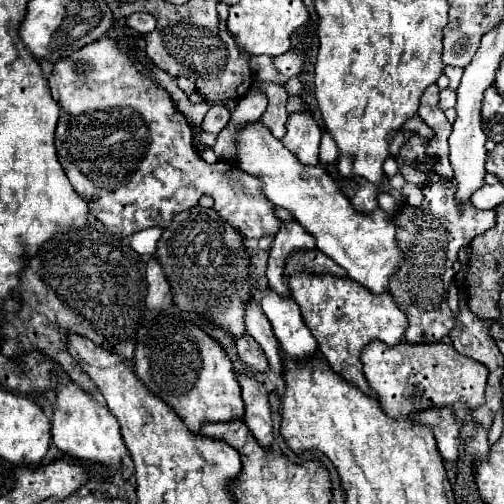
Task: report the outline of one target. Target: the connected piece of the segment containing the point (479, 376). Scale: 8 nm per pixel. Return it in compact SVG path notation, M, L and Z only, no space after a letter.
M370 342L362 352L362 366L372 392L376 394L386 416L396 420L410 420L418 412L430 408L454 406L458 402L466 404L470 410L484 404L484 388L488 370L454 350L454 346L444 342L434 344L404 344L386 348L382 342Z

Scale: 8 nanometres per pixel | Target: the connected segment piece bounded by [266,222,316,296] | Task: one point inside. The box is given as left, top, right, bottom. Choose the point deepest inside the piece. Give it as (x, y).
(292, 237)

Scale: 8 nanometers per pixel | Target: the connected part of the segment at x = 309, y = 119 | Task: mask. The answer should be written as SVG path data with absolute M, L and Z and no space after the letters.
M290 112L286 122L286 136L282 144L302 162L318 164L318 146L320 146L322 128L318 126L312 112Z

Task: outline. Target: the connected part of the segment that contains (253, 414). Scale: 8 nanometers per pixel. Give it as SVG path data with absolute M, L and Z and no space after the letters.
M240 376L238 382L242 388L242 400L246 404L246 426L250 428L258 444L268 448L274 442L272 410L268 404L268 392L264 384L252 376Z

